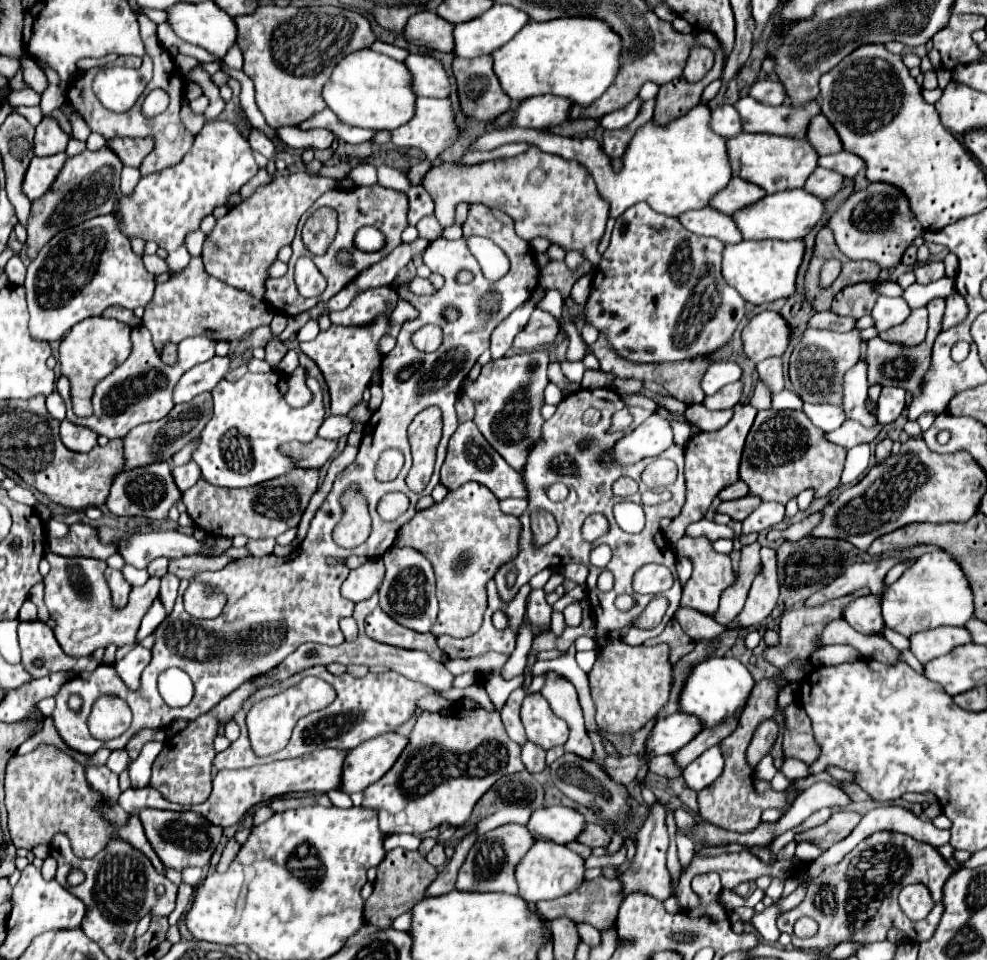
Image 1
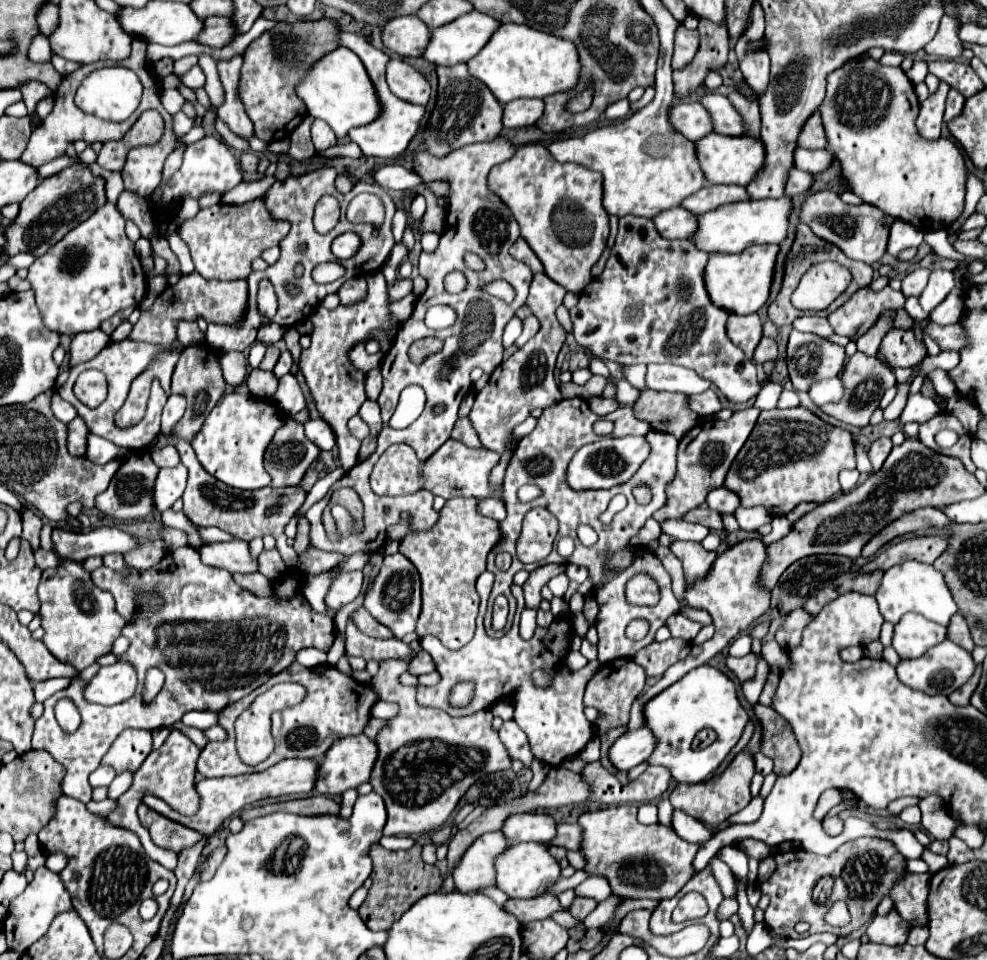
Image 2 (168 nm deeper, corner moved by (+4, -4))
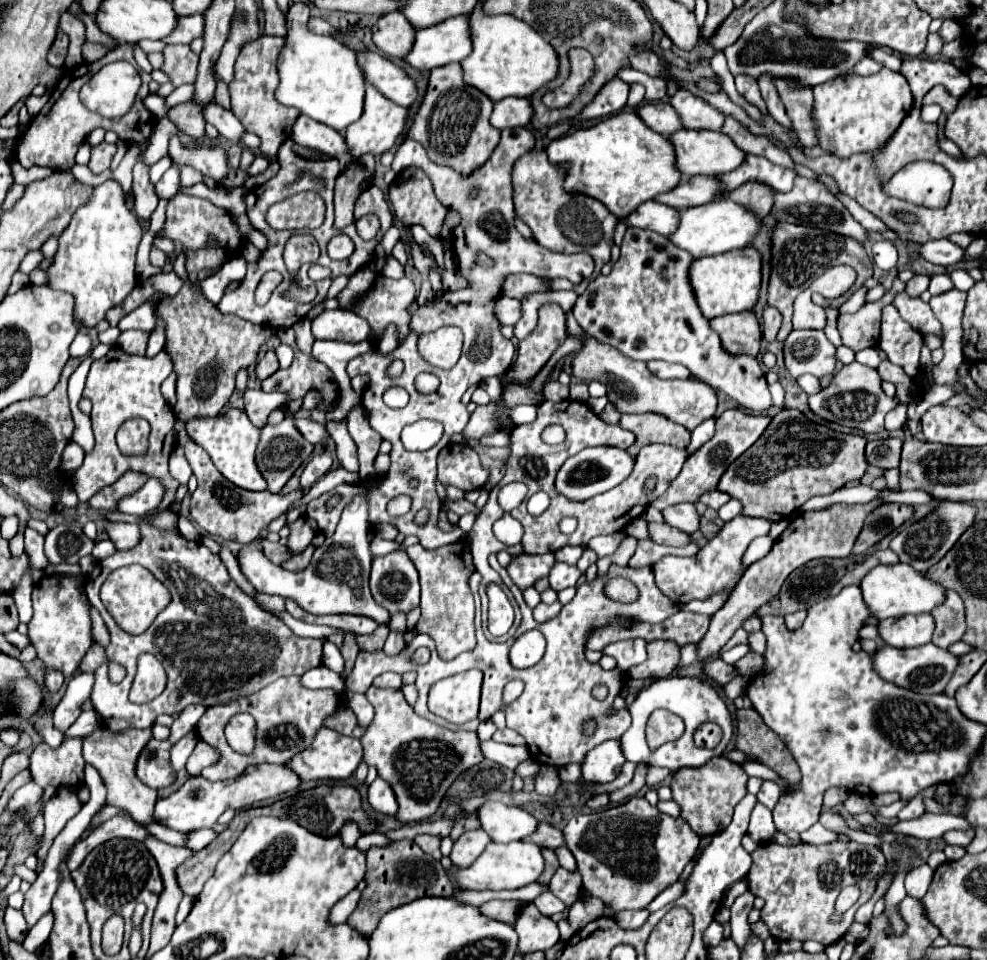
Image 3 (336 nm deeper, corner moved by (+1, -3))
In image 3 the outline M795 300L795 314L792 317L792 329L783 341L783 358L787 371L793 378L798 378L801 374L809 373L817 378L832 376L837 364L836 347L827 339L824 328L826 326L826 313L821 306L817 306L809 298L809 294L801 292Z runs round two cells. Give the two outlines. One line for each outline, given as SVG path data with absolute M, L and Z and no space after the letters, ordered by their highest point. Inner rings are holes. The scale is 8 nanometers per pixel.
M801 292L795 300L795 314L792 317L792 329L824 329L826 313L809 298L809 294Z
M791 329L789 336L783 341L783 358L787 371L793 378L809 373L817 378L832 376L837 364L836 347L827 339L824 329Z

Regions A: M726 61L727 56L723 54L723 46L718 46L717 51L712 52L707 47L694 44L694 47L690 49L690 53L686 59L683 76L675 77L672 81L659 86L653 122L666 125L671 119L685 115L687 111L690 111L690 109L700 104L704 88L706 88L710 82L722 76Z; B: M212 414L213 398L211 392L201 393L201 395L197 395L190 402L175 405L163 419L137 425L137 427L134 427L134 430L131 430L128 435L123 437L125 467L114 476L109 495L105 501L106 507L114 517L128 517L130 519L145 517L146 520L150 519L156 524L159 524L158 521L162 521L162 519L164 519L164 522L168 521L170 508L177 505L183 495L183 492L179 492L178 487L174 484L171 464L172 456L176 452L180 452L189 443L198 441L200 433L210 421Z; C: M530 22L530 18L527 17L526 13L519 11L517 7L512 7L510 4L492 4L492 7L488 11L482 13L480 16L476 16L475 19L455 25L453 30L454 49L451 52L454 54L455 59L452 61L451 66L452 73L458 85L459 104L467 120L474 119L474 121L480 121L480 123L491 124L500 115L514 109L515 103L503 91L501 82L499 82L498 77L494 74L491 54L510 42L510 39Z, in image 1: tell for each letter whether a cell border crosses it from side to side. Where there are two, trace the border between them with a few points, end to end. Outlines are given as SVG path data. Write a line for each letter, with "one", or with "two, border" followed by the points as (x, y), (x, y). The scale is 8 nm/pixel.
A: two, border (715, 52), (712, 65), (697, 81), (689, 81), (683, 76)
B: two, border (170, 462), (161, 460), (123, 470)
C: two, border (490, 55), (482, 54), (469, 58), (455, 58)

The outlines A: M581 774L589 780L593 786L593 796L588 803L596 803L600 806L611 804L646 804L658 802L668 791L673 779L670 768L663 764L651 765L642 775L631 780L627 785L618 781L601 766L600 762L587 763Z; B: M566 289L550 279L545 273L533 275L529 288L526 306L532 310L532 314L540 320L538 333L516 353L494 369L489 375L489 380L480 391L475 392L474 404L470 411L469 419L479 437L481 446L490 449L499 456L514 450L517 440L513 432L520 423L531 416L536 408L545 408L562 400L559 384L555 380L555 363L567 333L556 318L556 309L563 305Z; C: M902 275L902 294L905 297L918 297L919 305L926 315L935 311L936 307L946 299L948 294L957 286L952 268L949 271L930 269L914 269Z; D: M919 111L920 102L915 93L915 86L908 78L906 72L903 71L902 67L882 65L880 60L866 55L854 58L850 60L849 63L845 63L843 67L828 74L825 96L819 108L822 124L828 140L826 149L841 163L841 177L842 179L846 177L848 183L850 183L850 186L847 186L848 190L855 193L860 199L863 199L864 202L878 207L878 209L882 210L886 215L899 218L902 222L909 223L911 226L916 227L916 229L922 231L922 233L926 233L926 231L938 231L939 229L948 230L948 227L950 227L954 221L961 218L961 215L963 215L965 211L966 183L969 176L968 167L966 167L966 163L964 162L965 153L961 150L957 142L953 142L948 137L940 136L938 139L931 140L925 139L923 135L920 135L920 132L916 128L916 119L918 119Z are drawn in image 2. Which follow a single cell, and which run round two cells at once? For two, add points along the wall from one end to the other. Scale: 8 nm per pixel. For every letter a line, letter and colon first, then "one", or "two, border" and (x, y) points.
A: one
B: one
C: two, border (931, 269), (927, 283), (918, 297)
D: one

